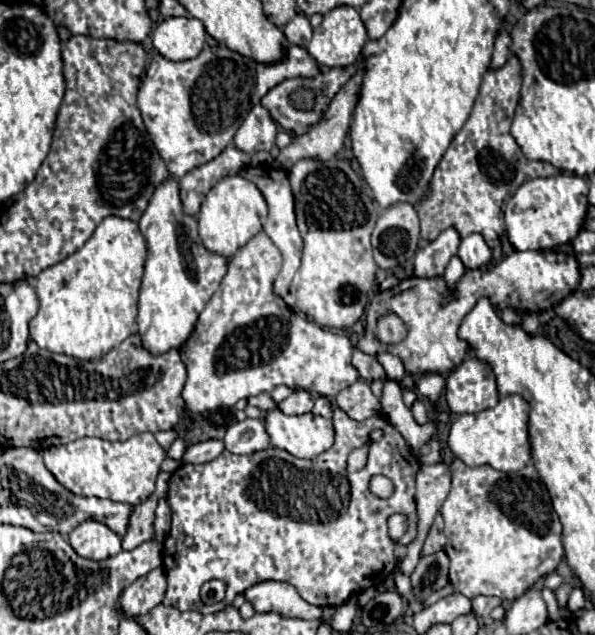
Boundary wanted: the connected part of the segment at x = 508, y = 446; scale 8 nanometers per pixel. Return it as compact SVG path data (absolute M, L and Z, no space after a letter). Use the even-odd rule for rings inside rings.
M522 395L502 397L492 409L472 415L460 415L450 429L448 447L468 467L490 465L496 471L520 471L522 467L526 467L526 463L532 463L528 417L530 405L526 403L526 399L522 399Z

